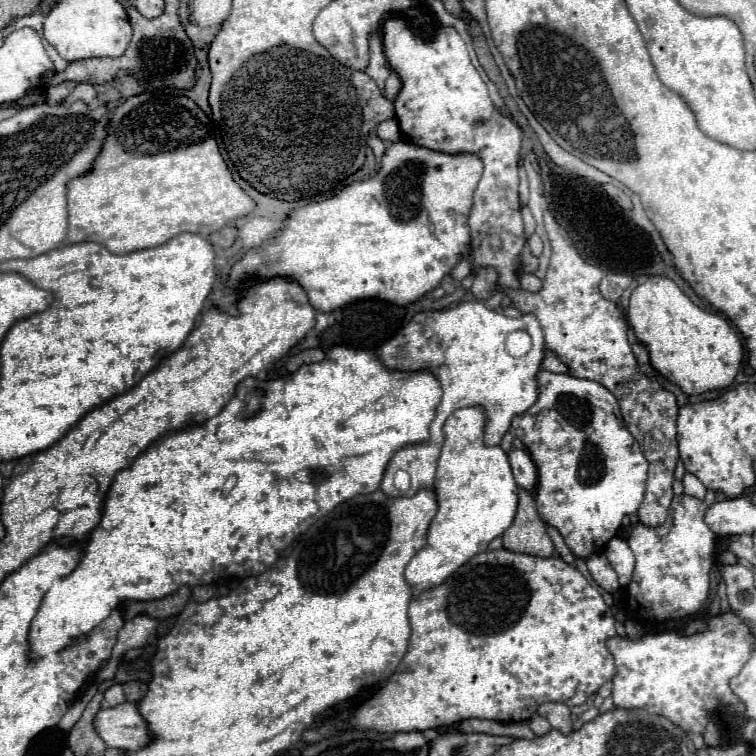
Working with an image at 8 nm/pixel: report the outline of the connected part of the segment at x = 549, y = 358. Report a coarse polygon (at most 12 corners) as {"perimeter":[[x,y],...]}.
{"perimeter":[[544,350],[542,370],[568,372],[552,350]]}

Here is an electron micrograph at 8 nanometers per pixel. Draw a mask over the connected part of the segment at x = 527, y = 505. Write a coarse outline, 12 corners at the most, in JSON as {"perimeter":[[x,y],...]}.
{"perimeter":[[520,488],[518,512],[502,546],[540,558],[554,544],[534,496]]}

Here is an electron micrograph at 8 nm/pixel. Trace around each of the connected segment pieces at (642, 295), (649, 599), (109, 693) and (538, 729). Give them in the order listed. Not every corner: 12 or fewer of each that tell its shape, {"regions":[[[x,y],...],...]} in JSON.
{"regions":[[[666,276],[630,296],[650,364],[684,394],[726,388],[745,351]],[[700,498],[634,524],[628,604],[664,622],[704,608],[714,532]],[[112,684],[104,692],[102,706],[112,708],[122,704],[124,691],[122,684]],[[540,714],[528,720],[536,736],[550,732],[550,722]]]}

